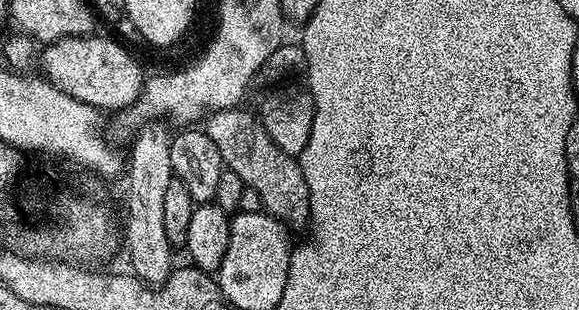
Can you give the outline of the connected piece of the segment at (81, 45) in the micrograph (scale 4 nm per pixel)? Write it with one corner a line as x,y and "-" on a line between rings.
63,37
47,42
43,46
44,54
39,54
38,65
44,68
46,80
66,95
81,100
82,103
101,110
127,110
140,98
144,90
146,73
132,57
124,57
125,46
119,40
111,41
108,37

